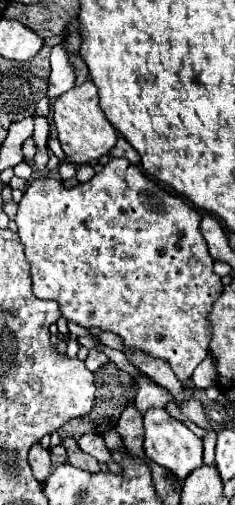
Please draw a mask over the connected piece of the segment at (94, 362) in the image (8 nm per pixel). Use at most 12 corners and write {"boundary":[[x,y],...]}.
{"boundary":[[89,350],[85,366],[95,372],[109,358],[99,350]]}

